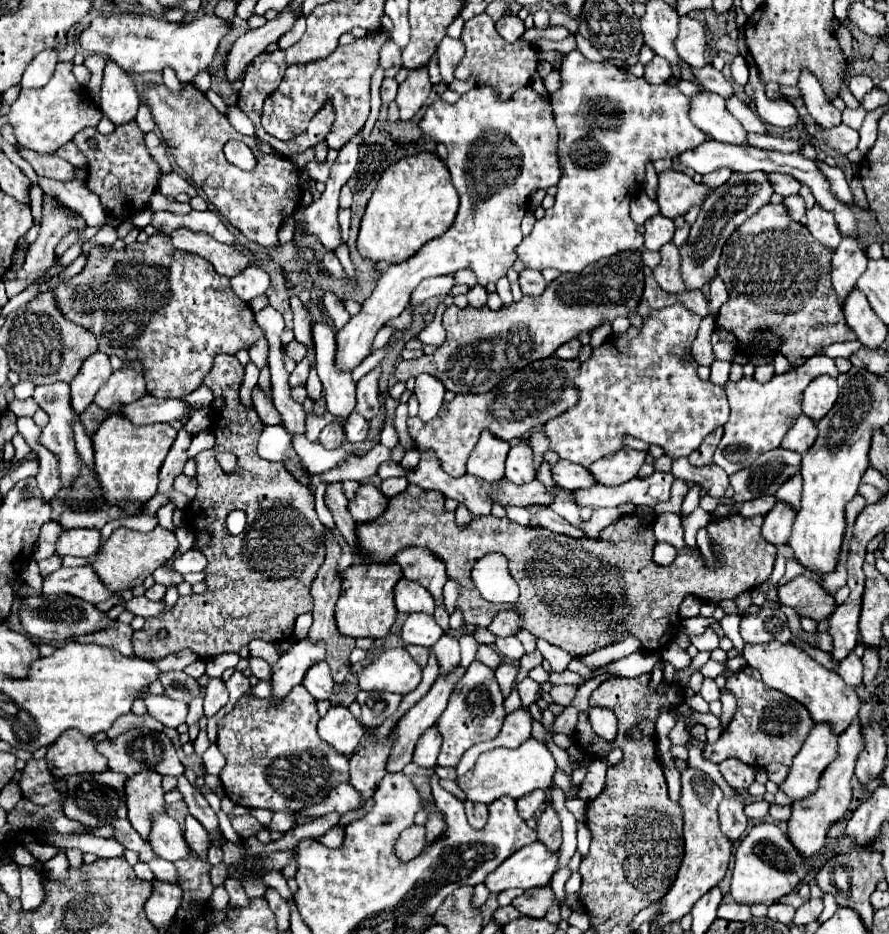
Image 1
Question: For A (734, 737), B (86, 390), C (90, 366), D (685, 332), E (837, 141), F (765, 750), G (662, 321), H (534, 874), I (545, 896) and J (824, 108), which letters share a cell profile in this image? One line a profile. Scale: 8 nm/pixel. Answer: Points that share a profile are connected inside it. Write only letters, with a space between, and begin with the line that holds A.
A F
B C
D G
E
H
I
J

